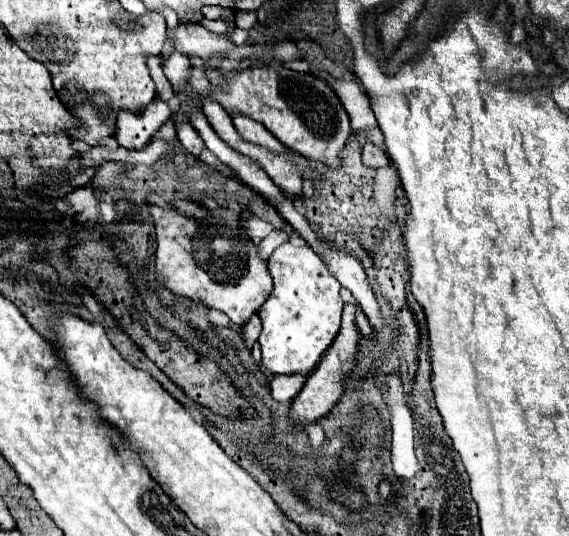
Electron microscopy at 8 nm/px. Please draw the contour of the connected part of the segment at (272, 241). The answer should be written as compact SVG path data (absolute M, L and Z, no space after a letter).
M273 230L265 240L261 240L259 244L259 254L261 258L269 258L271 250L275 250L277 246L281 246L281 242L287 242L291 238L289 230Z

